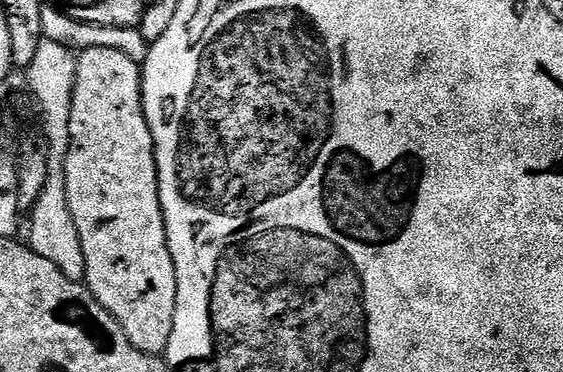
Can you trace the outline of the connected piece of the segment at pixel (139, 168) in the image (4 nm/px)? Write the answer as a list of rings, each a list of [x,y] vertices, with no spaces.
[[[95,47],[79,53],[65,182],[71,219],[75,219],[75,231],[79,231],[79,243],[83,247],[84,284],[93,298],[121,324],[127,339],[140,353],[161,355],[173,330],[177,280],[159,199],[157,157],[145,122],[145,108],[141,106],[141,71],[142,66],[121,51]]]

